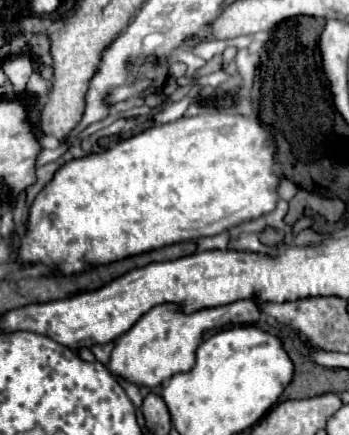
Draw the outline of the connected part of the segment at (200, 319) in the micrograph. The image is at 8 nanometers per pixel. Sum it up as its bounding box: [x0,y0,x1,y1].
[109,299,259,387]

